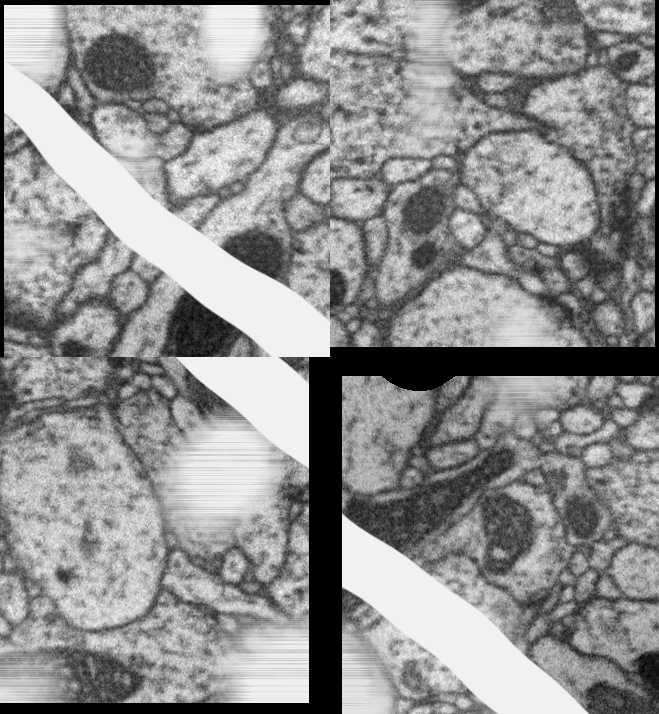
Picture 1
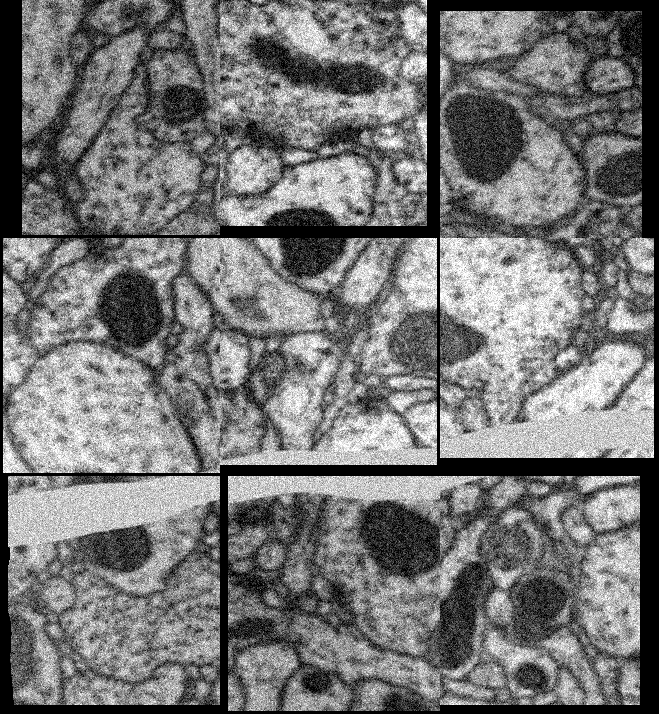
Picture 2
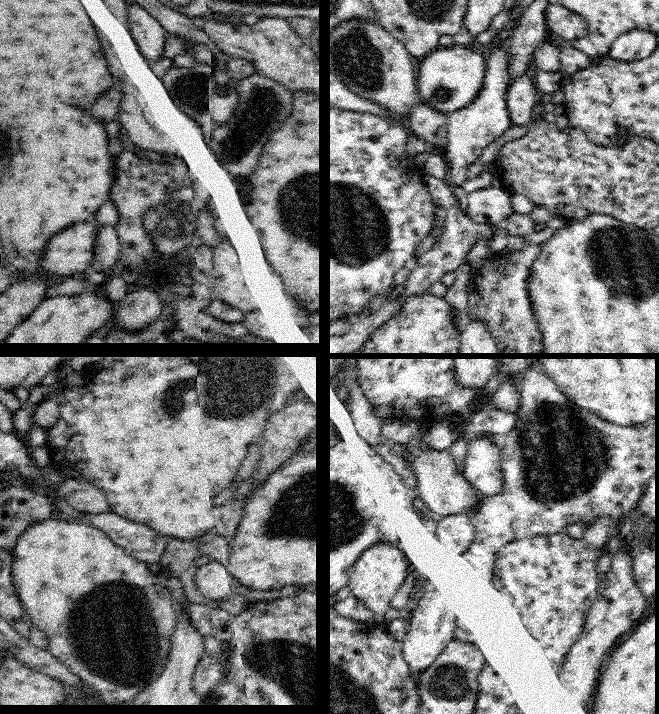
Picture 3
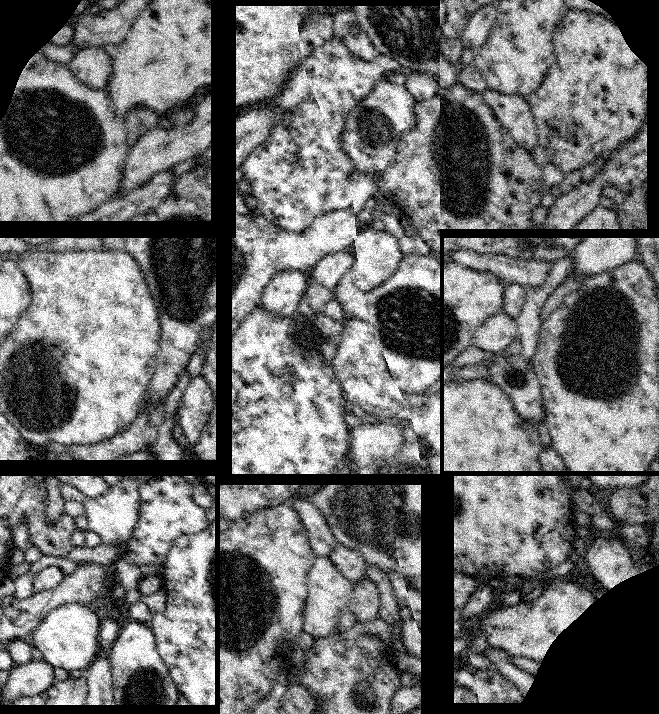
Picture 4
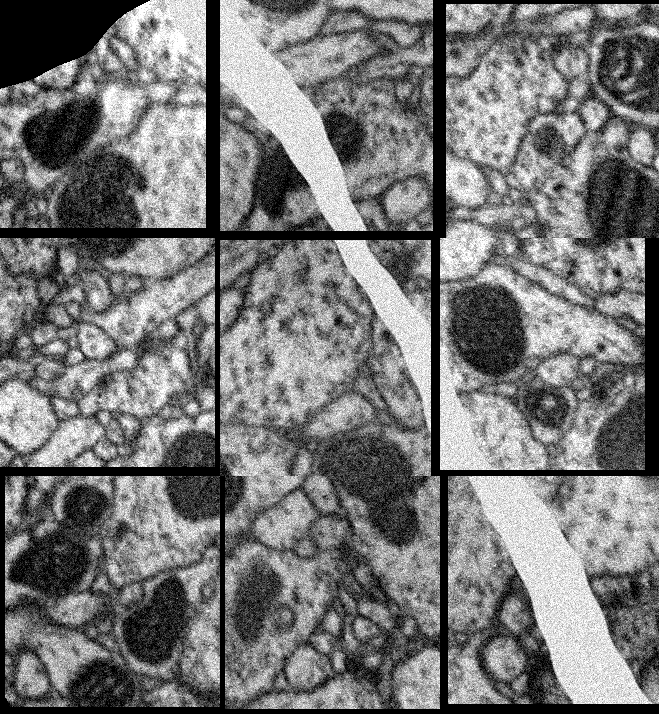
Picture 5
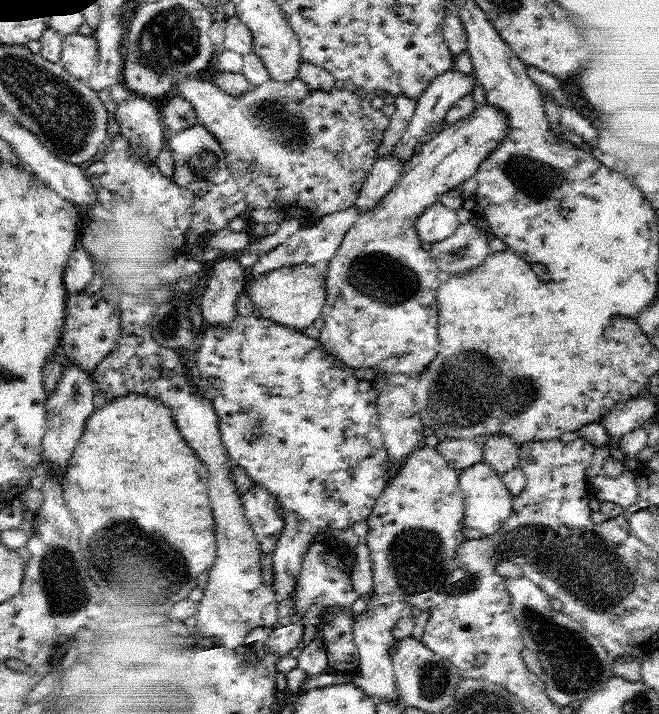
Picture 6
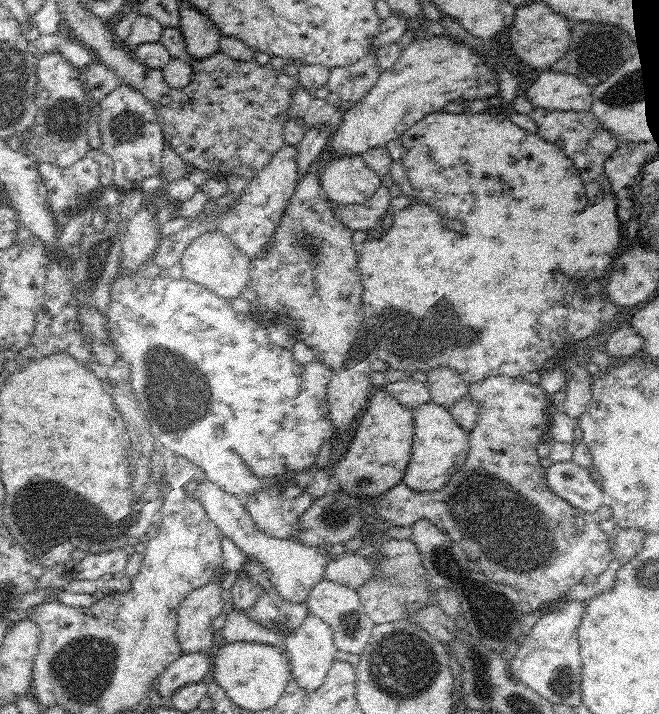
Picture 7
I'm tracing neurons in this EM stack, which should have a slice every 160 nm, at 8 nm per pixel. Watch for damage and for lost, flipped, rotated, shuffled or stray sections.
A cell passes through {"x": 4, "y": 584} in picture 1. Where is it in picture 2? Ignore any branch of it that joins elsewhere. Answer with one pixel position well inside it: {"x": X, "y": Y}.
{"x": 57, "y": 595}

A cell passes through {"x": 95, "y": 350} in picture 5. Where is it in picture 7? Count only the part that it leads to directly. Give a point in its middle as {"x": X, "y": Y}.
{"x": 195, "y": 634}

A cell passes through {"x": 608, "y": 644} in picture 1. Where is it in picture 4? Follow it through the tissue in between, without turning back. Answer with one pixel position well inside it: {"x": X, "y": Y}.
{"x": 428, "y": 318}

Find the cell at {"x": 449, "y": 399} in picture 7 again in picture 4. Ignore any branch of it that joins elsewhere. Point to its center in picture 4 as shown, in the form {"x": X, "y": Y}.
{"x": 365, "y": 602}

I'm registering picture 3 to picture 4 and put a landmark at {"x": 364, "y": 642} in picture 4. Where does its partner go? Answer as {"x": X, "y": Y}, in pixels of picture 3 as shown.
{"x": 176, "y": 291}

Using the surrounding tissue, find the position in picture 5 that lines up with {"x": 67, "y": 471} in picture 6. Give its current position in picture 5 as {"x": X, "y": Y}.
{"x": 174, "y": 109}

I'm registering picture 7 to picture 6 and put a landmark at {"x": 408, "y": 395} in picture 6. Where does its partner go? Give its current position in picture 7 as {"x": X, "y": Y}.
{"x": 327, "y": 359}

